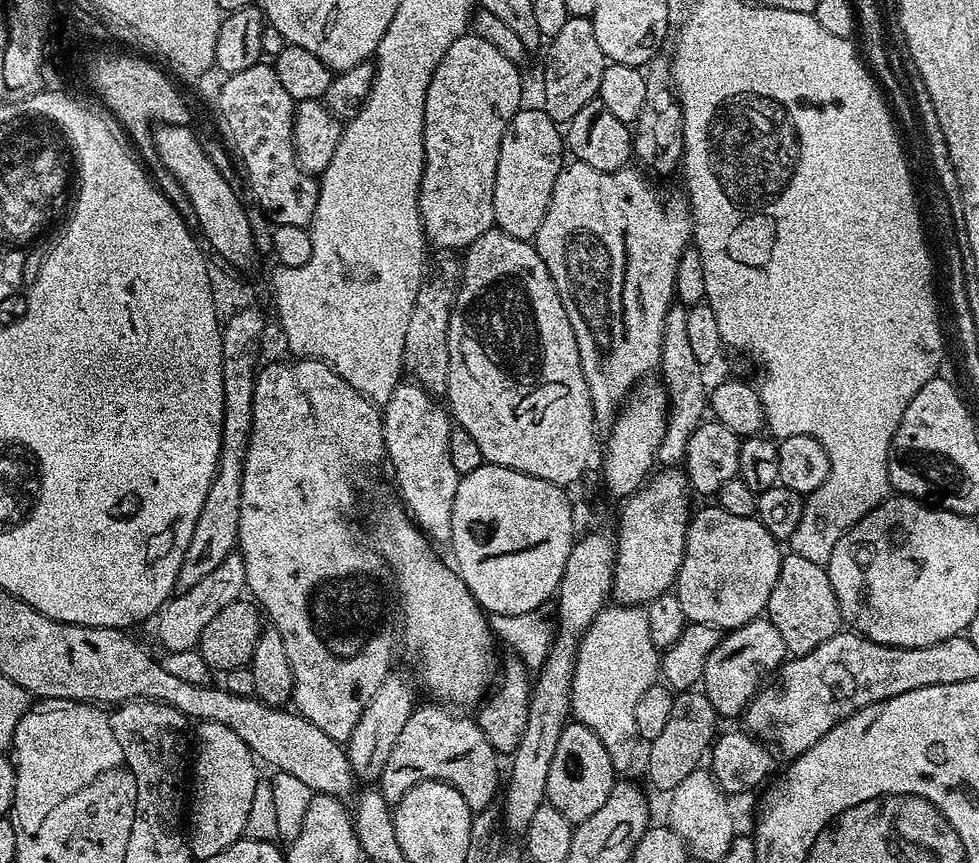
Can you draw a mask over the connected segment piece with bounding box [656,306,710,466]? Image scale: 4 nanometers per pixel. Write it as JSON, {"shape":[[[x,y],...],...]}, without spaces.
{"shape":[[[672,307],[666,314],[666,326],[662,334],[662,354],[658,372],[659,375],[664,375],[662,383],[668,391],[668,421],[666,422],[666,432],[662,434],[662,444],[658,446],[656,458],[664,466],[676,466],[683,461],[686,446],[690,442],[690,434],[694,434],[694,430],[698,430],[710,404],[709,389],[707,387],[704,389],[705,365],[698,362],[698,357],[694,355],[688,340],[687,313],[687,307]]]}

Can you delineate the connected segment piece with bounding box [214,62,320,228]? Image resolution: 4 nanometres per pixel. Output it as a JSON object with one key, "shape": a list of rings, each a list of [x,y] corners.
{"shape":[[[261,62],[250,66],[250,70],[229,72],[223,77],[220,89],[216,92],[216,125],[215,131],[224,142],[224,147],[244,167],[244,176],[248,179],[248,188],[260,208],[276,224],[289,224],[308,228],[316,213],[316,203],[320,185],[315,175],[301,170],[296,162],[296,151],[292,141],[292,118],[294,102],[290,94],[278,82],[278,74],[271,63]]]}

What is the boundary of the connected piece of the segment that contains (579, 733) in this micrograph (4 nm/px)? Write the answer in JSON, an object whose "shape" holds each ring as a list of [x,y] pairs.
{"shape":[[[568,723],[562,730],[562,734],[558,734],[558,746],[554,750],[553,760],[550,761],[550,774],[546,774],[547,803],[552,804],[554,810],[558,810],[558,814],[562,814],[575,826],[586,818],[590,818],[590,814],[594,814],[594,810],[602,810],[602,802],[606,802],[617,779],[616,767],[610,762],[610,754],[606,754],[600,739],[585,724]]]}

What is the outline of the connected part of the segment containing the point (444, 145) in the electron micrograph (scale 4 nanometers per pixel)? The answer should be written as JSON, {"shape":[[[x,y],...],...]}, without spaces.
{"shape":[[[465,34],[459,36],[442,54],[442,62],[434,70],[430,78],[430,86],[426,90],[426,106],[424,107],[424,169],[422,170],[422,180],[420,182],[420,193],[418,194],[418,206],[420,207],[420,218],[424,227],[424,239],[429,245],[436,248],[460,248],[467,249],[469,244],[475,242],[479,236],[493,231],[496,219],[494,218],[494,182],[498,174],[498,154],[502,146],[504,131],[508,129],[508,124],[516,116],[522,107],[520,101],[520,71],[521,69],[502,50],[496,46],[490,46],[486,38],[478,38],[475,34]]]}

